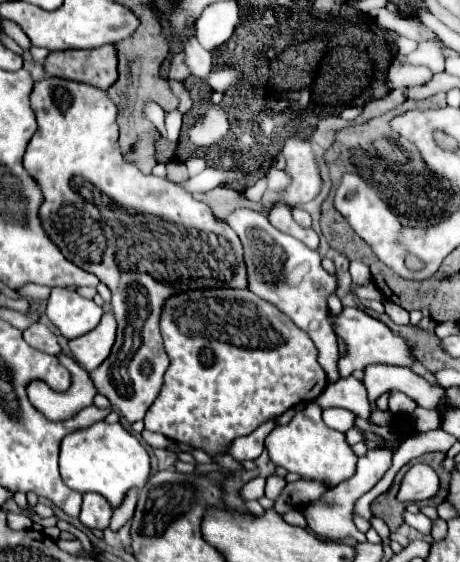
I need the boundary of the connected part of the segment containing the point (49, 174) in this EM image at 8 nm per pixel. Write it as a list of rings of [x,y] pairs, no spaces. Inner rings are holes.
[[[46,77],[38,83],[34,83],[34,89],[30,93],[30,103],[32,103],[32,109],[36,113],[36,121],[38,121],[38,131],[34,133],[32,141],[28,143],[28,149],[24,153],[24,169],[30,173],[30,177],[38,183],[42,195],[44,195],[44,201],[40,205],[40,223],[46,231],[46,235],[52,239],[52,243],[62,251],[62,255],[72,261],[74,265],[78,265],[80,269],[96,275],[102,283],[108,285],[108,289],[112,291],[112,311],[114,311],[114,317],[116,317],[116,323],[118,323],[118,331],[116,331],[116,343],[112,347],[112,353],[106,357],[106,361],[94,369],[90,373],[92,381],[94,381],[94,387],[100,395],[108,397],[108,401],[112,403],[114,409],[120,411],[120,417],[126,419],[128,423],[134,423],[134,421],[142,421],[146,411],[152,407],[152,403],[156,401],[156,397],[160,395],[160,389],[162,389],[162,379],[164,379],[164,373],[170,365],[168,361],[168,355],[164,351],[164,345],[162,345],[162,335],[160,335],[160,329],[158,329],[158,317],[160,317],[160,309],[164,305],[164,301],[172,295],[172,293],[178,293],[178,291],[184,291],[184,289],[194,289],[194,287],[202,287],[202,289],[208,289],[208,287],[232,287],[232,289],[244,289],[248,283],[246,283],[246,269],[244,269],[244,261],[242,261],[242,243],[238,239],[238,235],[230,229],[230,225],[218,217],[214,217],[214,213],[210,211],[210,207],[202,201],[196,201],[188,191],[184,191],[180,185],[168,181],[166,177],[154,177],[154,175],[144,175],[140,173],[132,163],[124,161],[122,153],[120,153],[120,147],[118,147],[118,125],[116,125],[116,105],[112,105],[112,101],[108,99],[108,95],[102,91],[102,89],[96,89],[92,85],[84,85],[84,83],[74,83],[74,81],[66,81],[66,79],[58,79],[58,77]],[[88,239],[106,239],[102,245],[88,245]]]

